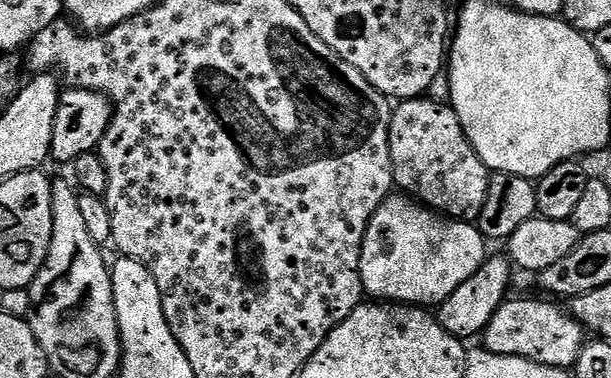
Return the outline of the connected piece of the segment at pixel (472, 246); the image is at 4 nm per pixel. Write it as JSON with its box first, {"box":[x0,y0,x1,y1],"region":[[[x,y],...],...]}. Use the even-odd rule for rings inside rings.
{"box":[361,196,489,307],"region":[[[410,196],[386,198],[365,232],[361,252],[363,289],[375,300],[438,307],[482,268],[489,257],[487,246],[488,239],[478,225],[448,218]]]}

